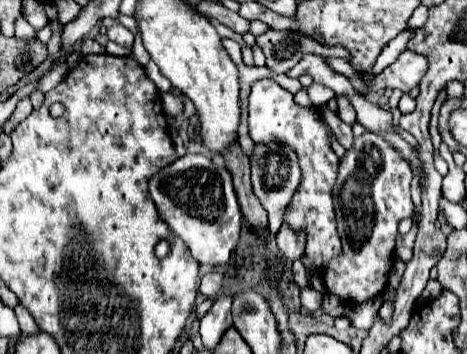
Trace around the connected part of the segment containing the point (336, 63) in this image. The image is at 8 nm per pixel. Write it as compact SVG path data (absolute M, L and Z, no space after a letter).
M406 49L390 67L386 67L380 75L376 75L366 85L364 77L358 75L358 71L354 71L354 67L350 67L350 63L346 63L344 59L330 57L326 61L334 71L340 71L342 75L350 77L350 83L354 83L354 89L360 95L366 95L368 91L376 91L376 89L386 89L386 87L408 93L412 87L416 87L420 83L422 75L426 73L426 67L428 67L428 59L424 55L418 55L418 53Z

